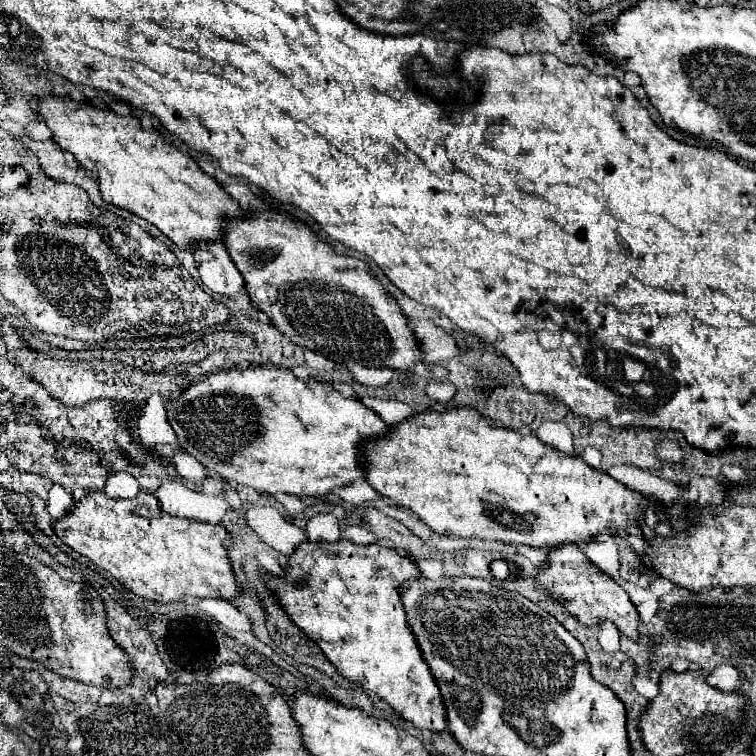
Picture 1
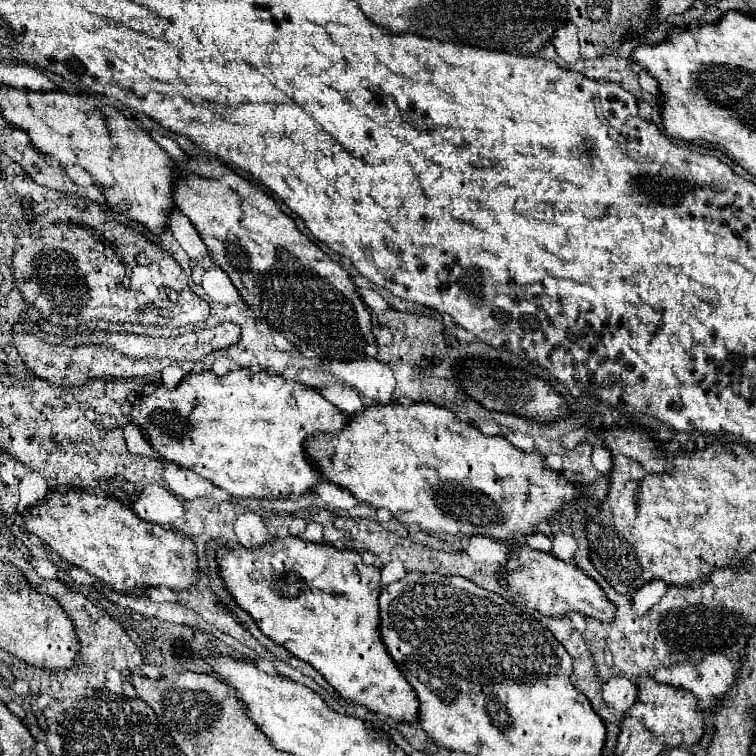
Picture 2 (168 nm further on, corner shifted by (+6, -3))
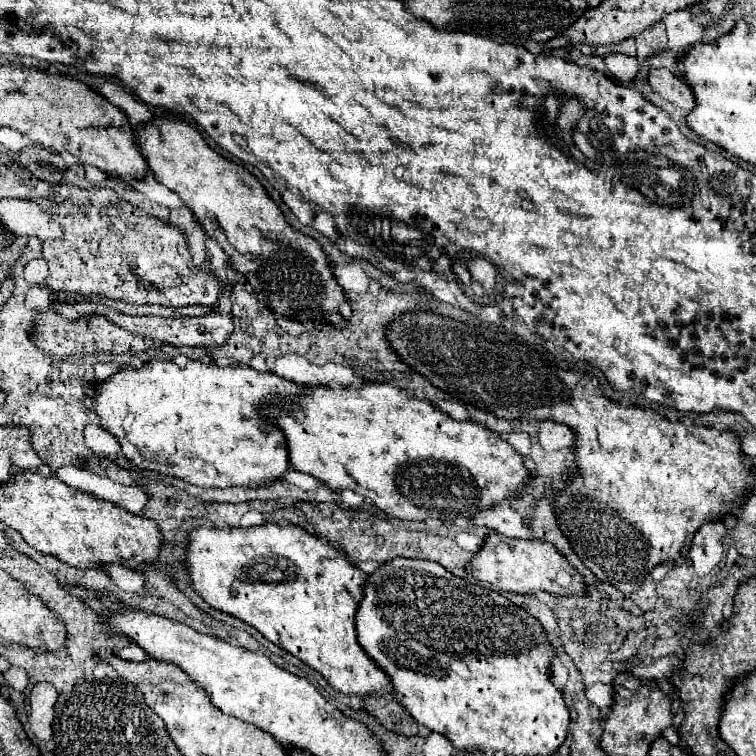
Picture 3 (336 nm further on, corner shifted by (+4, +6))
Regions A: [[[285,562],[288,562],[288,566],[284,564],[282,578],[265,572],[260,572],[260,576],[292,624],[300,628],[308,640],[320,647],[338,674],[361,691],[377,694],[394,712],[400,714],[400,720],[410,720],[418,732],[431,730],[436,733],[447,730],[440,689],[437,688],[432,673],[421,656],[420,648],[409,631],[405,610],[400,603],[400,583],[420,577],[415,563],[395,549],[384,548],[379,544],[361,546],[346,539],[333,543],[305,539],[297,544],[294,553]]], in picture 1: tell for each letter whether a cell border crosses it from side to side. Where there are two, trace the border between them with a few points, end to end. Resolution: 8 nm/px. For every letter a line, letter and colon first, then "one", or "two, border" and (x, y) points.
A: one

